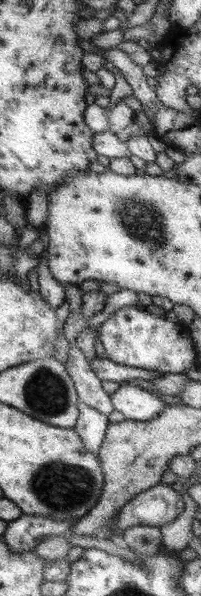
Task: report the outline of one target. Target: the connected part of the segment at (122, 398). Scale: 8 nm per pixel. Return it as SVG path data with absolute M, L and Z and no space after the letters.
M126 383L120 385L110 397L114 410L122 413L126 420L148 423L167 407L158 395Z

